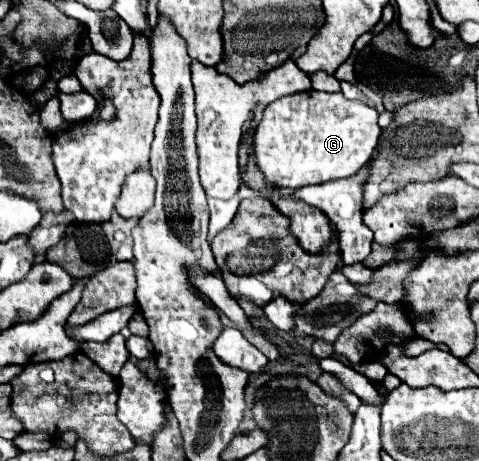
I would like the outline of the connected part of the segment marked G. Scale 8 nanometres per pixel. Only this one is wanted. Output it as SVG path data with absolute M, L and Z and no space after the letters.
M302 91L270 103L254 131L254 159L264 179L282 189L300 189L356 175L378 145L378 111L348 101L340 91Z

